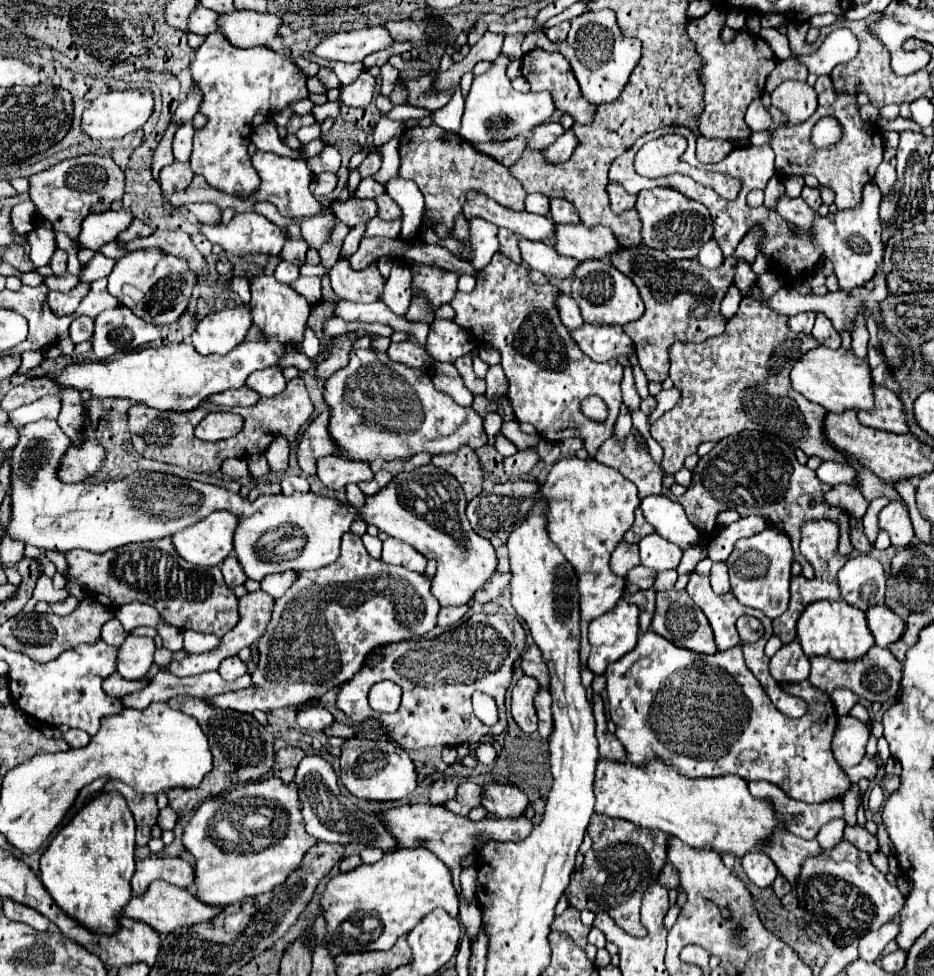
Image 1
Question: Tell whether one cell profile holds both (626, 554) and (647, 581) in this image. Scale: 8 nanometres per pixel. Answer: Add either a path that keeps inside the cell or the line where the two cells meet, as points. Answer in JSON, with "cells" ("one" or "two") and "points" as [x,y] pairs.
{"cells":"two","points":[[625,578],[626,574],[630,572],[630,570],[633,569],[633,567],[638,567],[639,565],[641,565]]}

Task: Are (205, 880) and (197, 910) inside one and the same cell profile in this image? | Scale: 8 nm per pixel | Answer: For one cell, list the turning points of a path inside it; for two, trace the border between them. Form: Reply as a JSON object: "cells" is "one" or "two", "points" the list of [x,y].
{"cells":"two","points":[[193,890],[194,894],[199,898],[199,901],[204,901],[207,902],[209,905],[214,905],[223,908]]}

